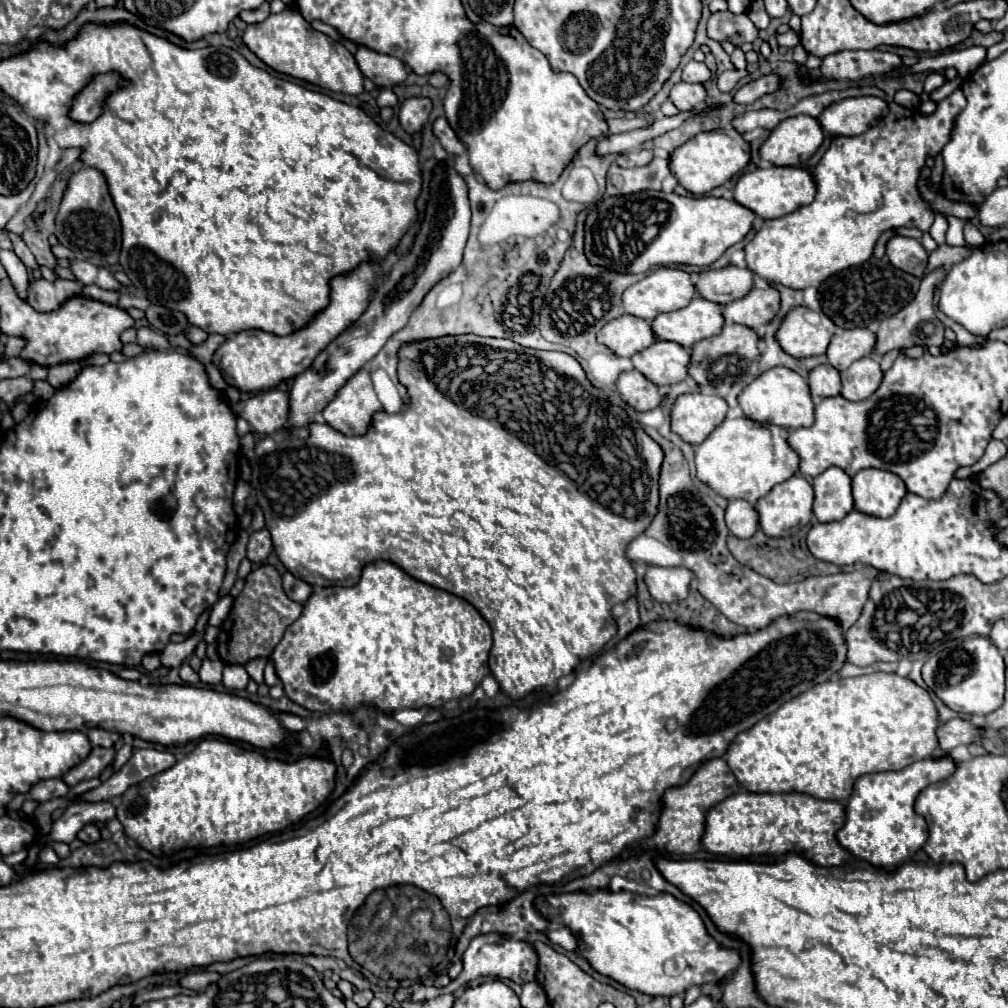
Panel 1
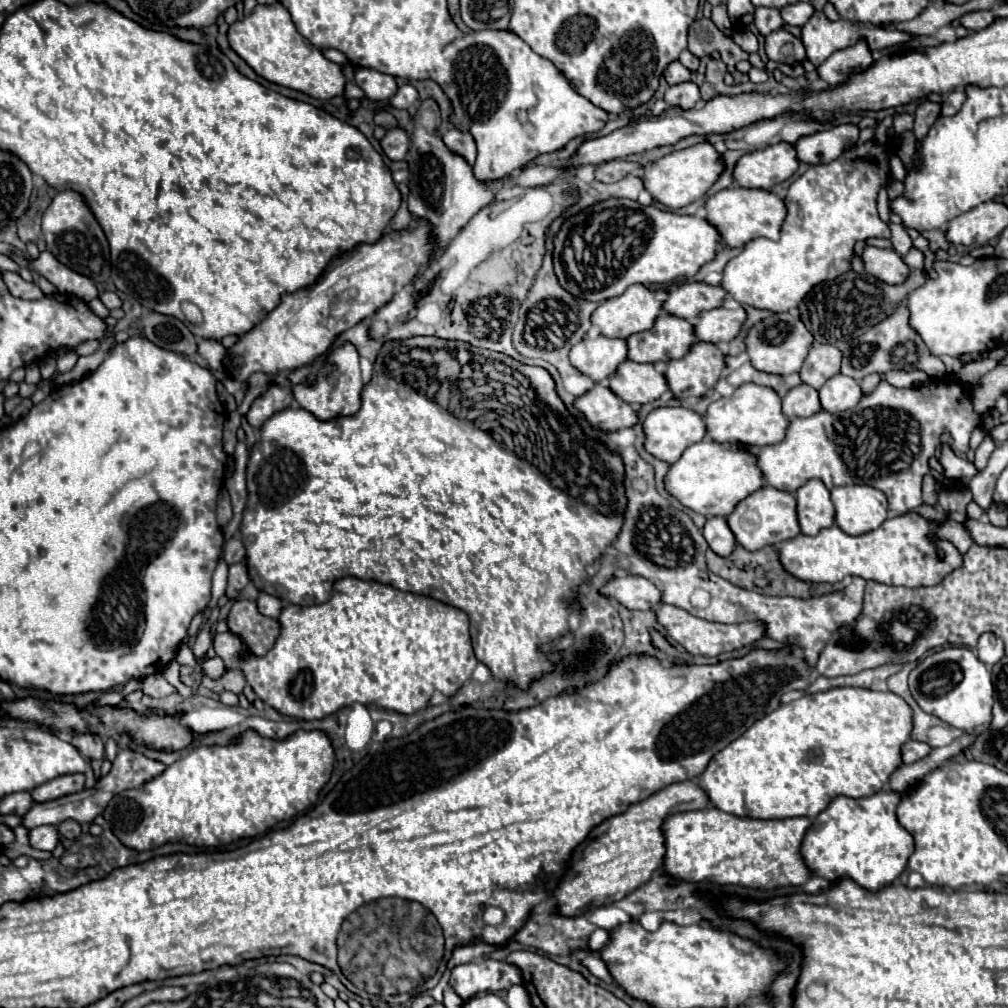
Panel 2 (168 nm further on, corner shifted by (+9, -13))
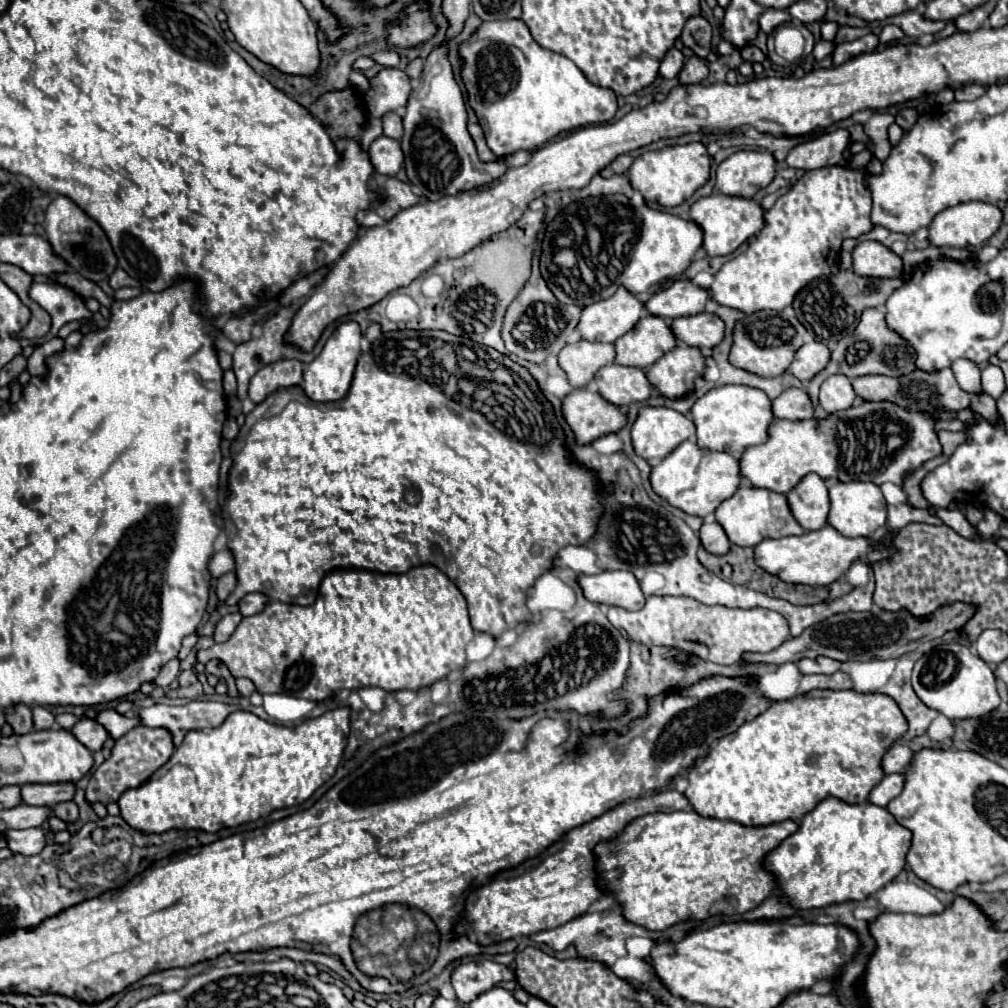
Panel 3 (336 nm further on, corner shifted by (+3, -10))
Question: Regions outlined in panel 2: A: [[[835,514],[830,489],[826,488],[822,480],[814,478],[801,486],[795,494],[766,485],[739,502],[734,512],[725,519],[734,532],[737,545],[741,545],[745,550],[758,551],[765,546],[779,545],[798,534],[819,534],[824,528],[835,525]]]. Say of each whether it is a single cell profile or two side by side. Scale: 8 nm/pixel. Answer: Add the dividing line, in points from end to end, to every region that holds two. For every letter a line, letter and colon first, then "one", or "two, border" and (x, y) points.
A: two, border (795, 494), (797, 519), (801, 533)

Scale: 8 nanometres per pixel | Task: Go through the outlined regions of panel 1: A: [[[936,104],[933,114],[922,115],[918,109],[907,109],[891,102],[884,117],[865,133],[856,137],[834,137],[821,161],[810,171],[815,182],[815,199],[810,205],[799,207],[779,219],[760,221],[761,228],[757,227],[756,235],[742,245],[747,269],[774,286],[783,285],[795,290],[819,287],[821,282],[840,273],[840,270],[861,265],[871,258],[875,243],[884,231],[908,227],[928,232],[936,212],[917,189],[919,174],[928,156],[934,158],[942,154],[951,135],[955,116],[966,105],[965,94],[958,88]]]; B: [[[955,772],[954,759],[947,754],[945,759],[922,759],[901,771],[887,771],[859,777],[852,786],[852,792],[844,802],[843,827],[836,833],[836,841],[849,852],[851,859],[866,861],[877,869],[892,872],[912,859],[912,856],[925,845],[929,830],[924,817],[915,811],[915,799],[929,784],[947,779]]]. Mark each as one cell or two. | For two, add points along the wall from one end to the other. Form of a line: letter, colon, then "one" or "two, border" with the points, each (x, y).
A: one
B: one

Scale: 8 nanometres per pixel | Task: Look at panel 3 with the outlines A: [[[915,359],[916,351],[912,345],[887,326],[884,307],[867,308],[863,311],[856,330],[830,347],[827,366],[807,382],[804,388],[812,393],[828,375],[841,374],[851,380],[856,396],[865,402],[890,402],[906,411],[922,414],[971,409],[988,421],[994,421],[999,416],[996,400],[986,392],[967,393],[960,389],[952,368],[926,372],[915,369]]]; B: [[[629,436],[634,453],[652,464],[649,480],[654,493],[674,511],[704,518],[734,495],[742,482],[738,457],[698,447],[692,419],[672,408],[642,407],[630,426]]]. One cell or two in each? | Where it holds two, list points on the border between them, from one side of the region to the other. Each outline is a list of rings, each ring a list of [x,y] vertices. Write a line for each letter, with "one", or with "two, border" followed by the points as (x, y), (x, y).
A: two, border (915, 369), (898, 376), (876, 373), (863, 374), (850, 379)
B: two, border (694, 438), (691, 437), (683, 440), (657, 463), (652, 464)

